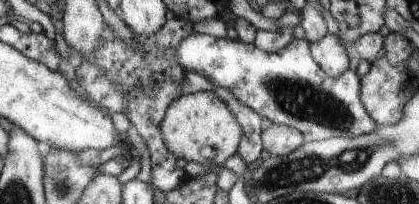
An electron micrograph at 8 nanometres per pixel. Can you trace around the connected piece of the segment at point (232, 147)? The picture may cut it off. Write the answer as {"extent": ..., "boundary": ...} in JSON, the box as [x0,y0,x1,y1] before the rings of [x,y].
{"extent":[160,92,244,165],"boundary":[[[198,92],[181,95],[168,105],[160,123],[162,139],[178,160],[195,161],[202,165],[224,164],[228,157],[238,153],[238,145],[244,137],[244,125],[232,115],[228,105],[214,93]]]}

